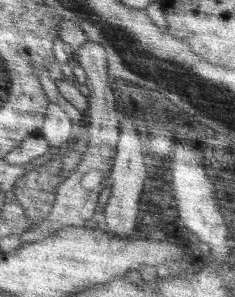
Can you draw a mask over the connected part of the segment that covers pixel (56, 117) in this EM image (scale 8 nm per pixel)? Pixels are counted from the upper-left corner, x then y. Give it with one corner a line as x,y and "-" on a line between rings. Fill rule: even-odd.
49,101
46,107
45,122
41,127
41,137
50,143
52,149
57,150
70,141
72,134
70,116
58,104

